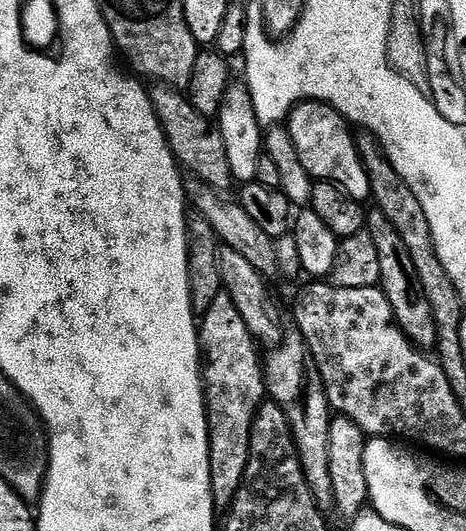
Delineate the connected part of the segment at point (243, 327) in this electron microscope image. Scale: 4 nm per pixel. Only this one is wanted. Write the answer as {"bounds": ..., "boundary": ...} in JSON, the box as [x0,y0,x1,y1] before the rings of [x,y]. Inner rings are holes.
{"bounds":[198,292,268,512],"boundary":[[[225,292],[218,294],[205,314],[201,315],[198,344],[204,363],[214,509],[226,512],[242,487],[244,472],[248,468],[254,417],[268,398],[264,358],[261,353],[258,355],[259,343],[255,341],[243,316],[236,310],[232,296]]]}

